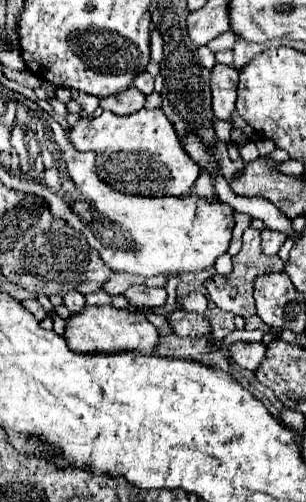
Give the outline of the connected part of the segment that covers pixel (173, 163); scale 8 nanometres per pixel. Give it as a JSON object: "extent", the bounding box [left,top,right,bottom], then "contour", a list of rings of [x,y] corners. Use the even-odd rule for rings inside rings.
{"extent":[70,109,200,197],"contour":[[[140,109],[134,115],[114,115],[110,111],[104,111],[100,117],[94,119],[80,119],[70,129],[70,139],[78,151],[94,151],[96,153],[96,169],[98,175],[112,185],[114,189],[122,193],[132,195],[174,195],[184,197],[190,193],[194,181],[200,175],[200,167],[190,159],[190,155],[184,151],[174,125],[170,125],[168,117],[162,109]]]}

